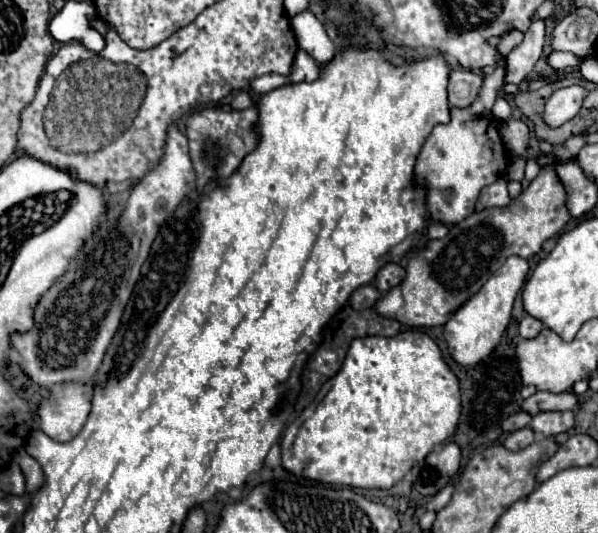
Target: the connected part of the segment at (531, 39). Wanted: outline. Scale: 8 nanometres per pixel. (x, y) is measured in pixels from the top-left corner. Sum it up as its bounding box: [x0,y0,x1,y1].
[505,19,545,85]

